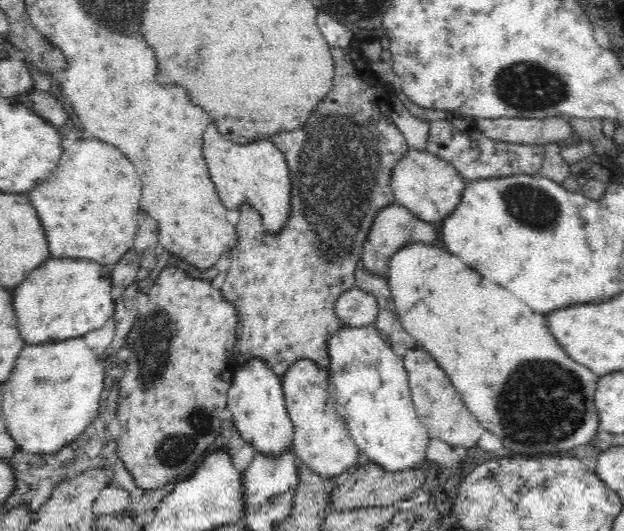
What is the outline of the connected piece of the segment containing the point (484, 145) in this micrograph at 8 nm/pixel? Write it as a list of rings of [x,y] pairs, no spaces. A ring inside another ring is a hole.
[[[434,117],[429,123],[429,131],[426,150],[450,163],[466,182],[512,175],[536,175],[545,157],[544,145],[514,144],[492,140],[484,136],[474,123],[466,122],[462,118],[440,120]]]

